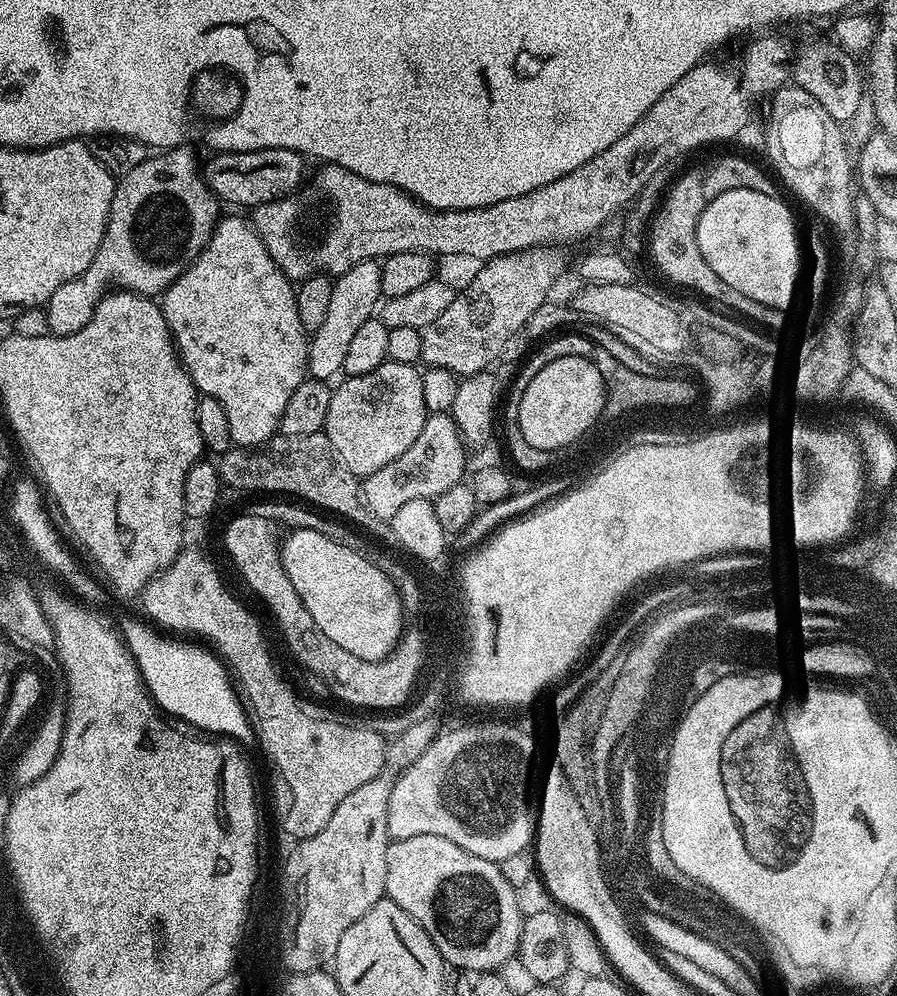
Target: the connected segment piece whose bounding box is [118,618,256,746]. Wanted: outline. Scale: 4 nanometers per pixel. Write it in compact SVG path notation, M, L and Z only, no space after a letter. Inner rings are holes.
M126 618L118 624L118 630L132 659L139 666L140 676L156 706L199 731L226 735L242 746L253 745L255 729L223 661L203 645L194 642L186 644L182 641L185 639L161 634L149 623L140 620Z

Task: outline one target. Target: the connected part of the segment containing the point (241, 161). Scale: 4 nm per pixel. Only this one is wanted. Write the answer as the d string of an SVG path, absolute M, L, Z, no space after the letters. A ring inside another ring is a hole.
M267 148L245 152L216 152L213 157L208 165L206 163L203 165L204 183L215 194L217 201L225 205L237 204L245 210L257 208L258 205L276 200L279 196L295 192L306 180L305 157L294 150Z

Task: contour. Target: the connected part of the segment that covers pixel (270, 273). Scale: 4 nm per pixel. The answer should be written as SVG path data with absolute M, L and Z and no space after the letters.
M225 215L212 230L212 236L208 244L196 256L196 260L179 276L172 285L164 289L162 293L162 307L164 317L168 323L168 330L172 333L172 342L176 345L176 351L188 376L192 379L192 385L196 387L200 396L214 398L226 410L226 422L230 422L230 434L233 445L242 448L255 448L261 444L267 444L273 436L277 435L282 418L282 410L286 410L286 402L290 402L290 394L298 390L298 386L306 379L306 365L308 362L308 341L304 324L298 318L298 306L296 305L296 288L293 281L282 274L282 270L270 258L270 254L253 230L251 223L240 216Z

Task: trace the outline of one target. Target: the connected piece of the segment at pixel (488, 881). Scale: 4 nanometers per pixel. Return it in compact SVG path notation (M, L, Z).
M418 834L414 838L402 838L401 840L392 840L388 845L388 853L386 853L386 884L387 899L392 900L398 906L402 906L402 910L406 910L406 914L410 914L414 918L414 922L418 922L418 926L422 926L422 930L426 930L426 934L430 934L430 938L434 942L434 946L438 946L440 957L444 959L445 965L456 967L456 970L463 970L468 974L479 973L495 973L500 970L508 959L517 955L520 947L520 935L522 934L522 911L520 912L520 904L516 901L518 896L517 889L510 886L510 882L506 882L506 878L502 878L502 870L499 863L495 860L487 860L486 858L478 858L474 854L470 854L466 850L462 850L462 846L454 846L454 842L450 842L446 838L438 838L438 834Z

